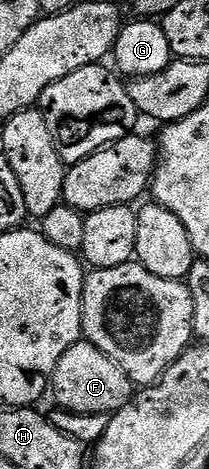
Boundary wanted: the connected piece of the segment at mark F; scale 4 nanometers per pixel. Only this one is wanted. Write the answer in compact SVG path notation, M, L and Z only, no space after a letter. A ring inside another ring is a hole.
M78 341L56 363L56 371L50 377L49 392L54 392L54 405L68 413L105 413L113 415L129 403L136 392L134 382L124 375L124 371L115 361L108 359L92 342Z

